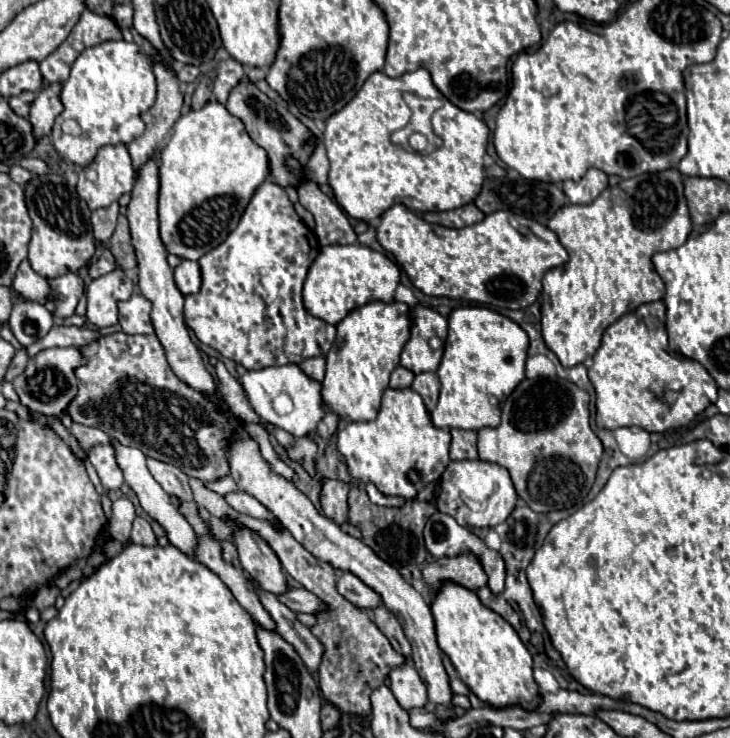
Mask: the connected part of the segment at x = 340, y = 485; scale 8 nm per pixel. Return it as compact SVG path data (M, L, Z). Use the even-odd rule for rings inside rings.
M335 479L321 481L321 509L337 525L347 521L347 491L349 485Z

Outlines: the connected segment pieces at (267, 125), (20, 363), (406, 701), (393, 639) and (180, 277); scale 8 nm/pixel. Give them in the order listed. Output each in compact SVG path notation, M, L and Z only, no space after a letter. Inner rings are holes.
M241 79L229 93L227 105L229 113L233 113L235 117L239 117L243 121L243 125L247 127L249 137L261 145L267 153L269 153L269 163L271 163L271 181L275 181L277 185L285 187L285 185L299 185L299 179L293 177L293 173L285 167L283 159L285 155L293 155L295 159L301 161L301 165L307 163L307 159L313 153L313 147L309 145L309 137L311 131L297 119L293 117L285 105L277 105L275 101L271 101L251 79Z
M25 347L17 349L17 355L15 355L13 361L11 361L11 367L9 367L9 371L7 371L5 381L13 381L17 375L21 375L21 373L25 371L25 367L27 367L27 361L29 361L27 349L25 349Z
M407 663L407 667L393 669L393 673L389 673L389 679L391 679L391 691L403 709L409 711L427 705L425 685L421 685L421 677L413 669L413 665Z
M379 605L373 611L373 623L389 639L389 643L393 645L393 649L397 649L397 653L401 653L407 659L411 659L411 645L409 645L409 641L407 641L407 637L403 633L403 627L397 621L397 617L385 605Z
M183 259L183 261L175 267L173 277L175 277L177 289L179 289L183 295L197 293L199 287L201 287L201 271L199 271L199 263L197 263L197 261Z

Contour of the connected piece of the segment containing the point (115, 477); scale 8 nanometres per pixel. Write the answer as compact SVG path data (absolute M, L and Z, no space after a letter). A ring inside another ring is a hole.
M111 445L93 447L89 453L89 460L91 465L95 467L105 491L119 489L125 483L123 471L121 471L121 467L117 465L117 459L115 459L115 449Z

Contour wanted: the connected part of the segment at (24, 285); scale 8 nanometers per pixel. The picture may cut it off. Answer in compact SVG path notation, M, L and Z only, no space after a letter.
M23 261L19 265L19 271L17 271L17 277L13 281L13 289L19 291L25 299L31 299L31 301L39 301L39 303L45 303L49 297L51 297L51 289L49 289L49 283L45 277L41 277L39 273L35 273L29 265L29 261Z

